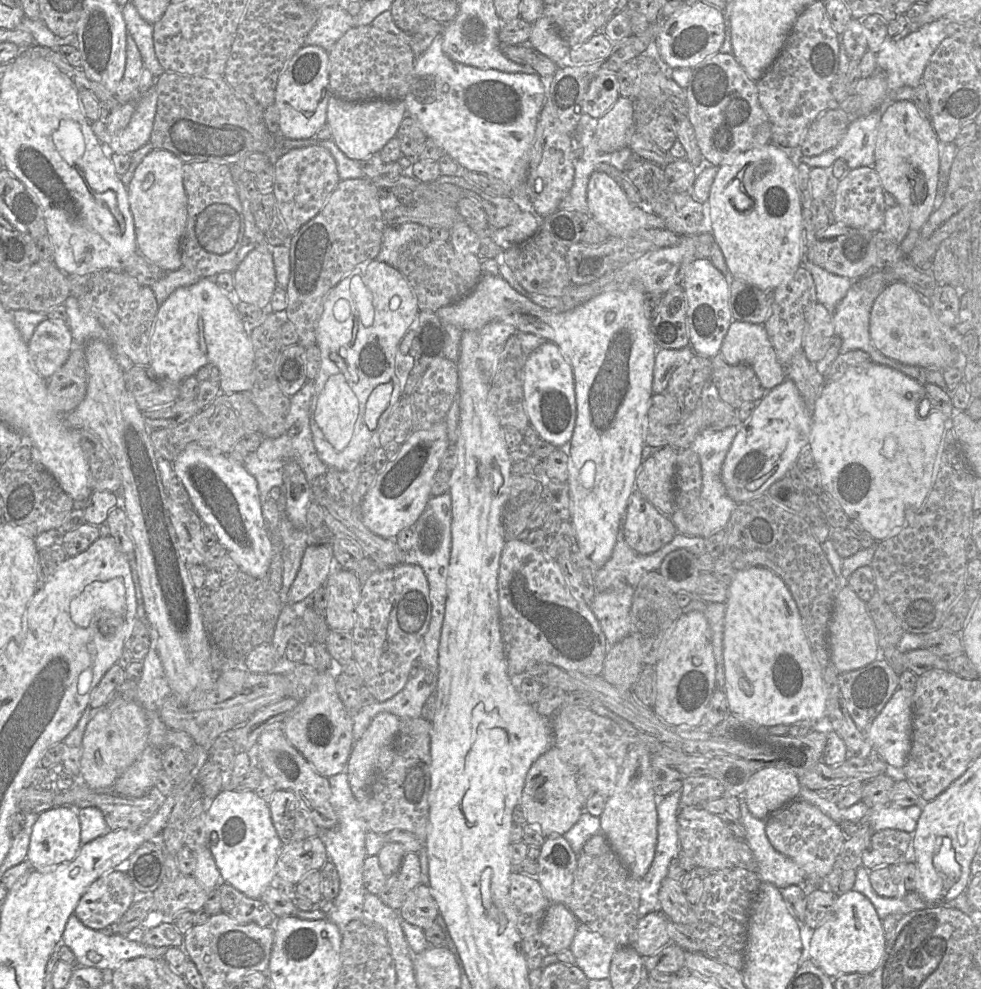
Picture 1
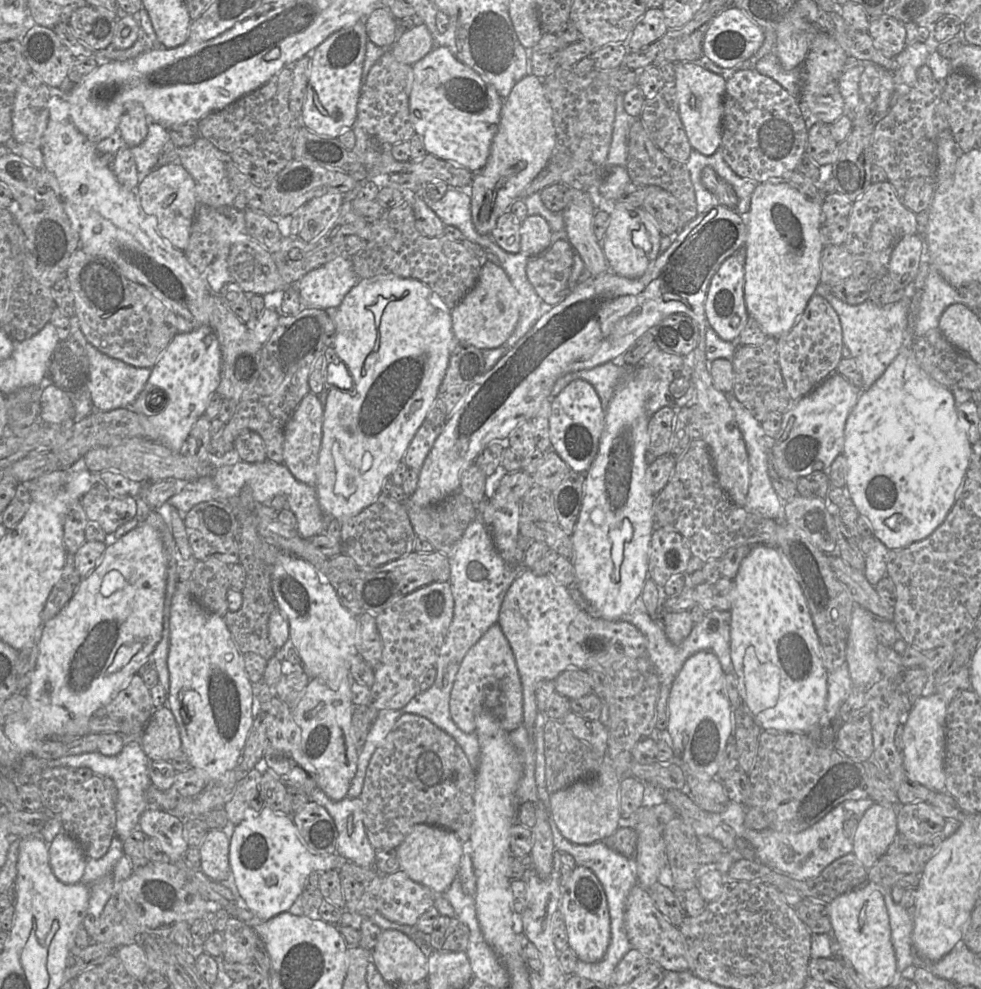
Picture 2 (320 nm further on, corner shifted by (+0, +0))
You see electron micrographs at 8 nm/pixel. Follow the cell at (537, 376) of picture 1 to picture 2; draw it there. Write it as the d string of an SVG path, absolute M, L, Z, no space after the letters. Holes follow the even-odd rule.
M574 380L551 398L549 437L551 449L571 471L586 473L593 463L605 426L606 407L595 388L585 380Z

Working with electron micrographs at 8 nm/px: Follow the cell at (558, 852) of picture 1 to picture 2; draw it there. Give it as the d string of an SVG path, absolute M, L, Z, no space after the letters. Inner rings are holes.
M577 865L566 888L561 888L558 911L562 913L568 936L568 946L584 962L600 961L608 948L611 929L610 914L604 889L596 875L587 867Z

